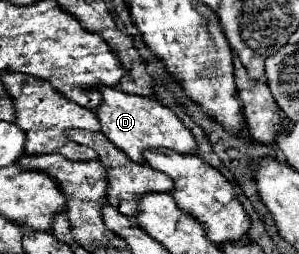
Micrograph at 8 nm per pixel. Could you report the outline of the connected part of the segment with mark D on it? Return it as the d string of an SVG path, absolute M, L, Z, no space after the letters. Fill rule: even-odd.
M104 85L98 91L102 95L102 101L94 109L94 113L102 125L102 133L120 151L124 151L134 163L144 163L142 153L146 149L164 147L164 149L172 149L178 153L194 153L196 141L194 141L192 133L180 123L180 119L168 107L160 105L156 99L128 95L128 93L120 91L118 87L104 87Z

